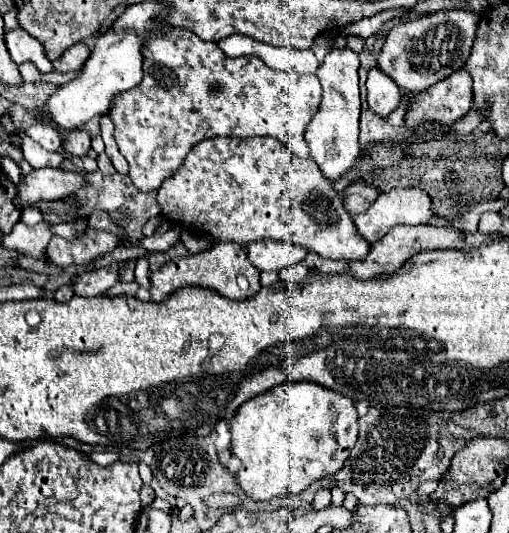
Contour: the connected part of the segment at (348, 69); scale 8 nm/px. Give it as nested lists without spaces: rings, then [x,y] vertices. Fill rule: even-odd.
[[[331,47],[317,69],[323,95],[321,95],[321,103],[315,117],[311,117],[305,129],[305,141],[309,145],[309,153],[313,161],[319,165],[321,173],[329,179],[339,177],[339,173],[345,173],[347,169],[351,169],[351,165],[355,165],[361,153],[359,143],[357,143],[359,113],[361,113],[357,69],[359,69],[359,57],[355,57],[355,53],[349,47],[343,47],[343,49]]]

